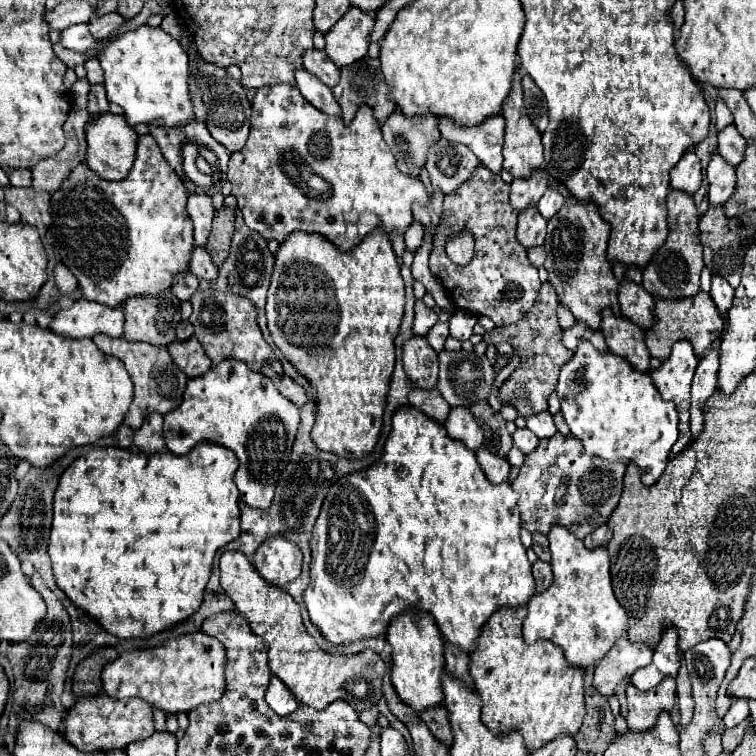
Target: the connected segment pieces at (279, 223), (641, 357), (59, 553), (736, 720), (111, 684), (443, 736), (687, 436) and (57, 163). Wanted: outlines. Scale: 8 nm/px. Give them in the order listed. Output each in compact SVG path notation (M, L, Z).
M271 85L257 89L251 109L247 143L241 151L231 155L227 179L231 181L231 193L237 197L245 225L265 239L281 243L291 231L317 231L339 249L349 251L375 227L383 227L387 233L393 229L403 233L413 221L411 203L427 203L429 195L419 177L399 171L397 159L383 141L381 125L369 105L359 107L355 119L345 125L341 117L323 115L323 111L311 107L297 87Z
M611 307L601 311L601 331L605 335L607 347L611 353L627 359L637 371L649 369L649 351L643 341L643 331L639 325L629 321L627 317L615 317Z
M201 441L195 445L187 455L175 455L171 451L159 451L159 453L143 453L143 451L133 451L133 449L119 449L119 447L99 447L91 449L87 455L77 457L61 475L57 491L55 491L55 501L53 501L53 525L51 525L51 537L49 537L49 557L53 563L53 575L57 579L57 585L61 591L81 609L85 609L105 631L111 635L123 637L123 639L143 639L153 633L159 633L163 629L169 629L171 625L187 619L193 615L201 601L203 601L203 589L209 581L211 575L211 563L213 555L217 553L219 547L227 545L229 541L239 537L239 491L233 481L233 473L237 469L237 457L231 449L211 443L211 441Z
M741 699L741 701L735 701L729 711L725 713L723 717L723 723L725 723L725 729L733 729L735 725L739 725L741 721L745 721L749 717L749 707L747 703Z
M195 631L195 633L185 633L181 637L169 639L159 647L131 649L131 651L121 653L115 661L111 661L111 663L107 663L107 667L103 667L101 679L103 679L105 693L111 697L141 697L149 705L159 707L165 713L177 715L179 711L187 713L193 707L199 707L203 703L213 703L215 699L219 699L219 695L223 695L223 687L225 687L223 671L225 671L223 643L211 635L205 635L203 631Z
M435 705L435 707L429 707L425 711L419 713L419 717L427 723L427 727L431 729L431 733L441 741L445 743L447 747L451 745L451 729L449 729L449 719L447 719L447 711L443 705Z
M681 423L681 425L679 425L679 439L677 439L677 443L673 445L673 453L675 453L675 455L681 453L681 451L689 445L689 441L691 441L691 429L689 429L689 425Z
M71 109L69 117L73 123L65 123L67 129L67 145L55 155L55 157L45 157L31 167L31 181L33 189L43 189L51 193L53 189L61 187L63 179L69 175L73 167L77 167L87 153L87 143L85 143L85 133L83 127L87 123L87 109Z

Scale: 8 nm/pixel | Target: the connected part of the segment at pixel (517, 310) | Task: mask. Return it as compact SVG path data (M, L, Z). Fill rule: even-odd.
M479 165L467 183L445 195L441 223L435 229L433 251L429 257L429 269L443 283L453 305L475 315L487 315L495 321L495 325L519 321L531 309L531 303L541 287L537 267L531 265L527 249L515 237L517 215L519 213L509 201L509 185L503 183L501 175L489 171L485 165ZM461 229L477 235L477 257L463 267L451 263L445 255L447 235Z

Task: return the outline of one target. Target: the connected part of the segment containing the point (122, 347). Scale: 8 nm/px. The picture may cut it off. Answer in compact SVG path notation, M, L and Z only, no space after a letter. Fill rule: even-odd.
M95 335L93 341L103 353L115 355L123 361L123 365L127 367L129 377L135 385L133 403L131 403L131 407L123 419L125 425L129 425L131 429L137 429L149 413L157 411L157 413L165 415L167 411L175 409L181 403L185 383L187 383L187 375L171 361L167 347L159 347L159 345L143 343L143 341L129 341L125 337L109 337L109 335Z

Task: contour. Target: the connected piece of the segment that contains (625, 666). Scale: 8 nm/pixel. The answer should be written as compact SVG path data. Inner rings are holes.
M621 635L609 653L597 663L593 685L605 697L615 693L615 687L625 679L631 677L633 671L651 663L653 649L645 643L633 643L627 635Z

